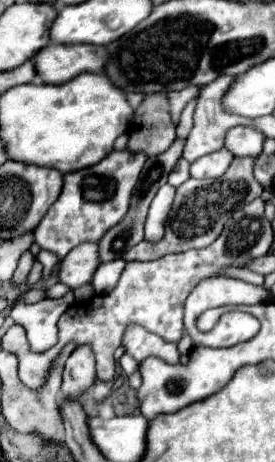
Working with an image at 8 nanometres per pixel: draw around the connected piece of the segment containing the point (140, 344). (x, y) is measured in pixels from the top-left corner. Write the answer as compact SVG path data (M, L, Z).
M131 324L124 333L124 344L126 352L136 360L142 362L148 356L158 356L166 362L178 362L180 354L176 344L162 340L160 336L149 333L144 328Z

